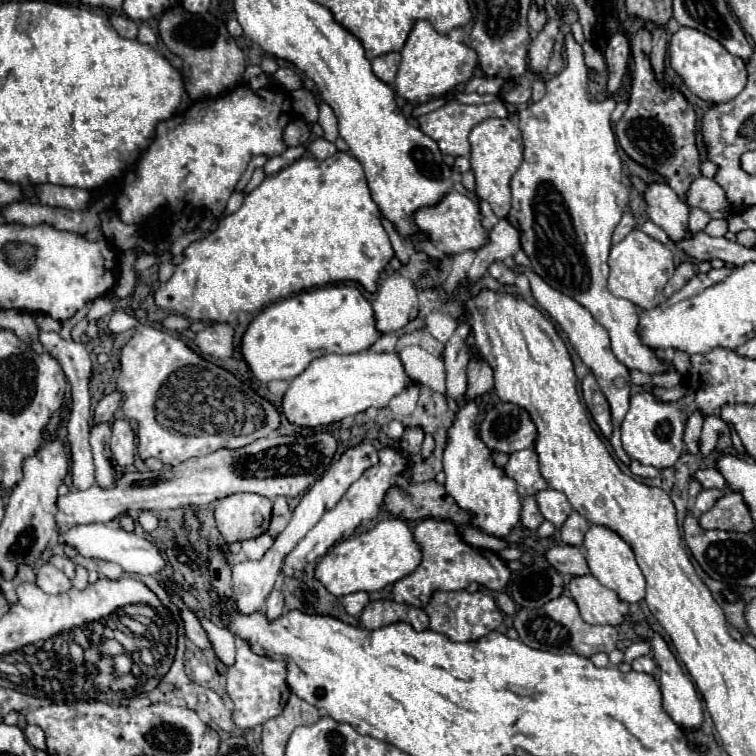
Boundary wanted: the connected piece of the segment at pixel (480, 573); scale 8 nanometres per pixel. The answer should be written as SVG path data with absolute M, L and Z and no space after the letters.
M422 520L414 528L414 538L422 546L422 564L412 574L394 584L392 596L396 602L424 608L430 602L432 594L438 590L464 590L470 582L478 582L488 590L500 592L510 580L510 568L506 560L502 560L492 550L480 550L466 544L460 536L458 526L448 520Z

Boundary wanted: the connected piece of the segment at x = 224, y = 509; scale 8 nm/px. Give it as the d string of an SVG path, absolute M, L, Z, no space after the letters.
M232 494L216 506L216 526L226 544L256 538L268 532L272 500L258 494Z

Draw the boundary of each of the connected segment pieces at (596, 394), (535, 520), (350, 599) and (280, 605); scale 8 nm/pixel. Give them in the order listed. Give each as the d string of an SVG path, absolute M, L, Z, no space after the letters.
M588 374L584 380L582 380L582 396L584 396L584 402L594 418L594 422L598 424L600 432L610 438L612 436L612 416L610 416L610 406L608 406L608 400L606 396L602 394L596 378L592 374Z
M526 498L526 500L522 502L522 516L520 516L520 520L522 520L522 524L524 524L526 528L530 528L530 530L536 530L536 528L544 522L544 516L540 514L538 504L536 504L534 498Z
M354 592L354 594L348 594L342 598L342 606L352 616L358 616L366 604L368 604L368 592Z
M272 590L266 604L264 604L264 614L274 620L278 618L278 614L284 612L284 594L280 590Z

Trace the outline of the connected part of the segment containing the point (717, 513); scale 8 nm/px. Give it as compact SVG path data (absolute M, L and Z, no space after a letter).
M728 492L722 496L716 506L700 516L700 526L704 530L734 530L734 532L750 532L754 522L750 518L748 506L742 496L736 492Z

